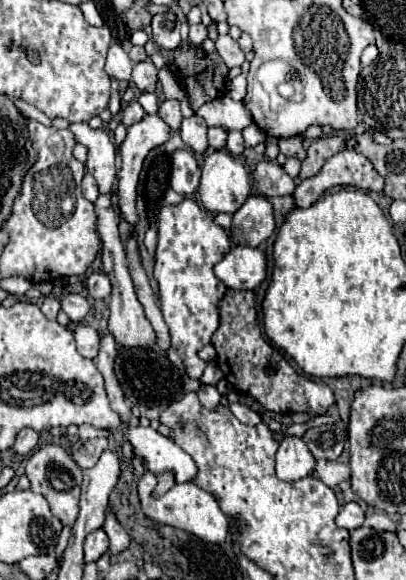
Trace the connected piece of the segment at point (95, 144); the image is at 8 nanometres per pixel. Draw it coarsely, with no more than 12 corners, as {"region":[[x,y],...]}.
{"region":[[73,123],[89,149],[87,169],[99,193],[117,179],[115,143],[105,129]]}

